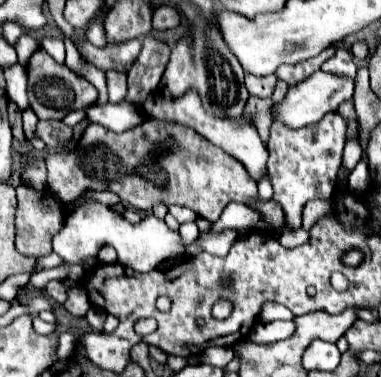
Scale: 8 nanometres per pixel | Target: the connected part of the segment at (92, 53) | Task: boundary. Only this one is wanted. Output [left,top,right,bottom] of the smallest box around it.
[77,38,141,72]

